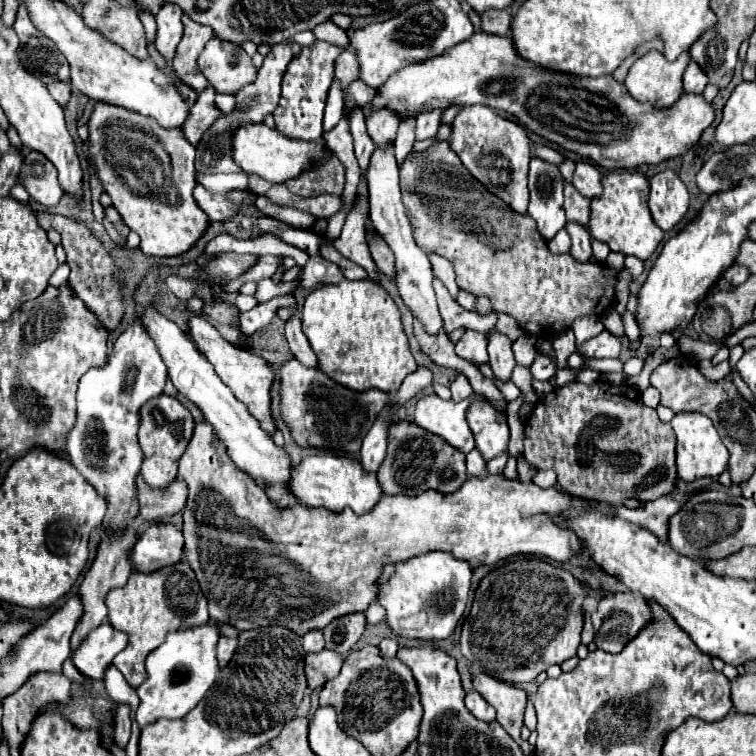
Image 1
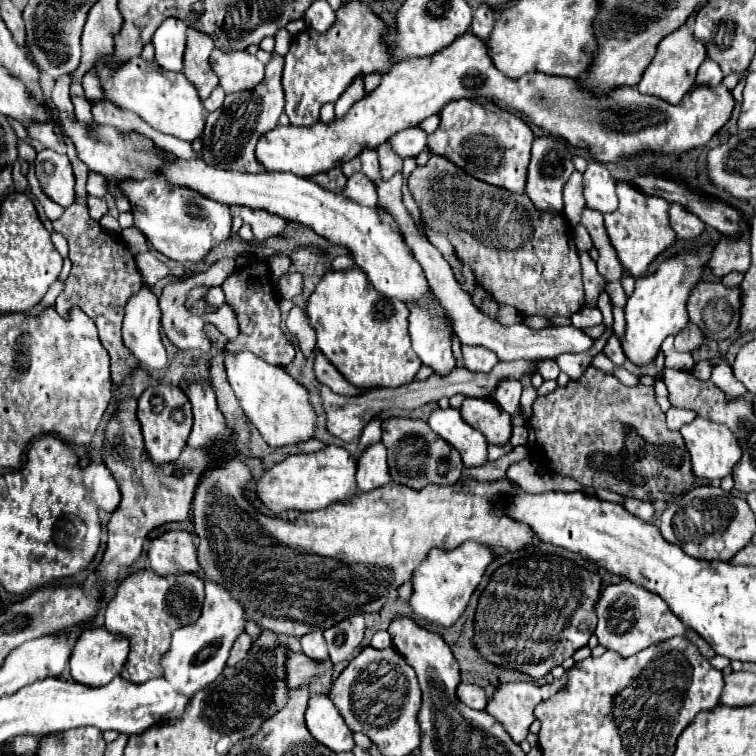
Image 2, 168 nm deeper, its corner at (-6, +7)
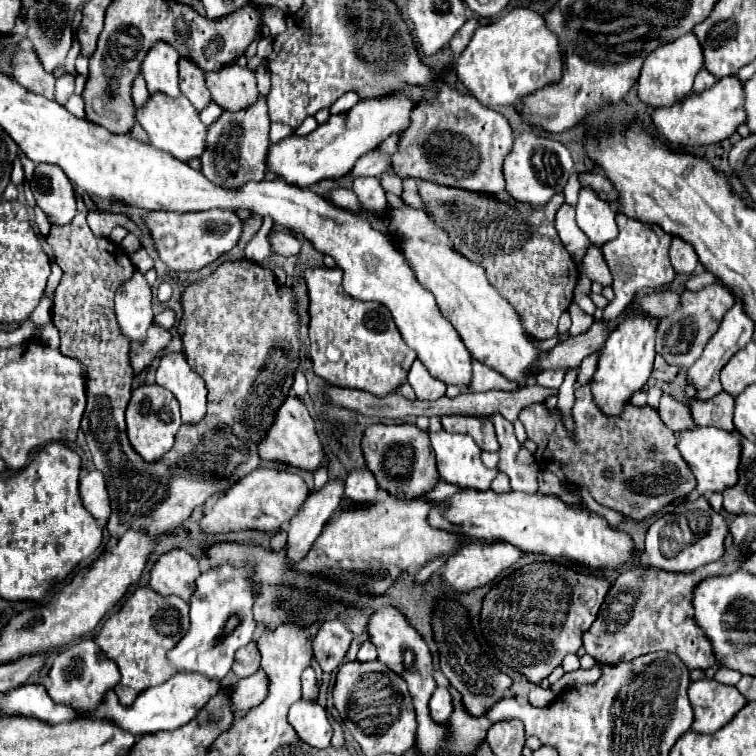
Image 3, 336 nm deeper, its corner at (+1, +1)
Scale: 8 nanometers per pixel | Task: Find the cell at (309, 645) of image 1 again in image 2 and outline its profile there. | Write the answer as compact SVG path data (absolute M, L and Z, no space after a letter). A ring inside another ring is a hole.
M311 632L307 636L301 638L301 648L303 648L303 654L309 656L313 662L325 662L329 656L327 656L327 644L323 642L323 634L321 632Z

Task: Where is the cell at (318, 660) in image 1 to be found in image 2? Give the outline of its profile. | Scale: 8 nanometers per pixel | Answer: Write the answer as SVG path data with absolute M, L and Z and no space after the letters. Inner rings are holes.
M287 654L285 662L285 686L287 690L299 688L303 684L309 684L313 678L317 678L323 672L331 670L331 662L323 662L323 666L315 666L315 662L309 662L305 654Z

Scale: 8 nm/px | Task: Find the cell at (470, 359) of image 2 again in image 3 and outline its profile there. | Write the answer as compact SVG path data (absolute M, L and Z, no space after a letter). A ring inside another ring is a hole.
M476 358L472 362L472 392L486 392L486 390L518 390L520 386L516 382L508 382L504 376L500 376L496 370L488 368L486 364L480 364Z

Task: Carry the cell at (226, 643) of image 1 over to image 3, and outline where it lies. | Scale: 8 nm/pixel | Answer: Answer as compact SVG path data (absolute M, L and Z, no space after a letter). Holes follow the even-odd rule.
M256 642L246 644L244 648L240 648L234 656L234 664L232 664L232 672L238 678L246 678L250 674L254 674L260 668L260 652Z

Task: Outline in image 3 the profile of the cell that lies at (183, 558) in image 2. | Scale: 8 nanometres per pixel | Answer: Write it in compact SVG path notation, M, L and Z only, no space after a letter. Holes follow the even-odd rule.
M174 548L154 562L150 570L150 586L162 596L174 594L182 600L190 600L198 576L198 560L186 550Z

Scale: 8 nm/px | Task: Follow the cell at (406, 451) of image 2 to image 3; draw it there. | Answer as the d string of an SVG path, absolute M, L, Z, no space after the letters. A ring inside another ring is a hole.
M372 424L364 430L362 454L366 458L366 466L376 476L378 486L390 494L396 494L396 496L404 494L408 498L414 498L414 496L430 492L440 482L440 474L436 468L436 456L432 452L428 432L420 430L418 426Z

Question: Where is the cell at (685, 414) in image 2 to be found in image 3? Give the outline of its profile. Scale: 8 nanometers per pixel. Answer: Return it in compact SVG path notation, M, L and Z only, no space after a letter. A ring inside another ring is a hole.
M722 390L712 400L692 400L690 414L696 426L716 426L722 430L734 430L732 404L734 398Z

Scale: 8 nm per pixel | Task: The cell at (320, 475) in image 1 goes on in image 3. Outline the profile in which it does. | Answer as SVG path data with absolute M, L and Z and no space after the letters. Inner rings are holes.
M256 468L242 480L238 480L222 500L214 504L212 510L204 514L200 520L200 528L206 532L230 532L230 530L266 530L276 532L284 528L292 516L298 514L306 498L310 496L310 490L300 474L288 470L288 468Z

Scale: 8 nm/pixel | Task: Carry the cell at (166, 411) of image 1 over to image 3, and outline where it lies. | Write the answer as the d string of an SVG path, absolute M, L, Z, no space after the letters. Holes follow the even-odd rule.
M154 384L154 386L138 386L132 390L130 404L126 408L126 426L128 426L128 438L132 448L148 462L160 460L174 444L174 436L180 428L180 410L178 410L178 400L174 398L172 392L166 388Z

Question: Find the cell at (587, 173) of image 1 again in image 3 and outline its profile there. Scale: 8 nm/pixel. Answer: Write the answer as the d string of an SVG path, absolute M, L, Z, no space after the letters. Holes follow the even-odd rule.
M580 188L580 198L576 204L576 222L596 246L602 246L604 242L618 236L612 206L608 204L608 200L600 200L600 196L592 192L592 188Z

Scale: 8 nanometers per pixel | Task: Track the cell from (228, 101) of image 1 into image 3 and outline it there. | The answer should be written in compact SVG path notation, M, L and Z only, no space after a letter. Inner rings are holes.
M210 102L210 104L200 112L200 120L202 120L206 126L210 126L220 114L222 114L222 108L220 108L216 102Z

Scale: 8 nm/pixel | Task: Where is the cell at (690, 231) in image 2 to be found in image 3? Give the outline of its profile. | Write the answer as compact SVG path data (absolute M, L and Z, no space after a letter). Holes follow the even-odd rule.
M672 236L670 262L678 274L692 274L698 266L698 256L696 256L696 250L688 242L678 240L678 236Z

